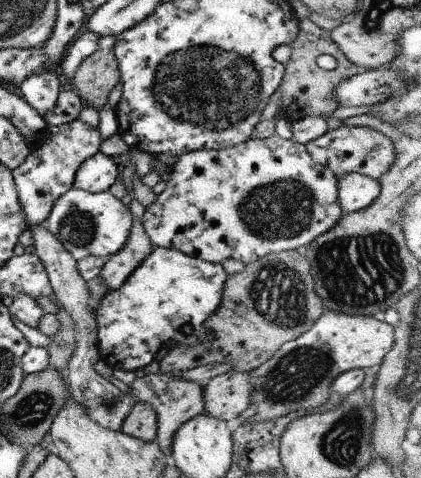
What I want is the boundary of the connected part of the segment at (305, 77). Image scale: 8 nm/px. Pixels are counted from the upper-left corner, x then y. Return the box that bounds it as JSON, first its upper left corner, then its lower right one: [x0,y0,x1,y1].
[281,31,360,118]

